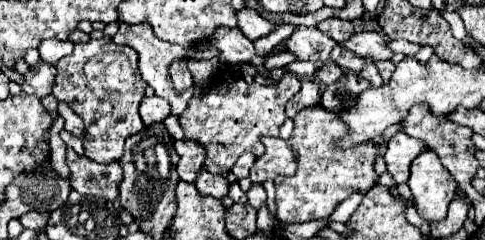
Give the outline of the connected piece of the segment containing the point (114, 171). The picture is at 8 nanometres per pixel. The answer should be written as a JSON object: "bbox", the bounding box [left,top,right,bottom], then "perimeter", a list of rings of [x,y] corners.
{"bbox":[67,147,121,199],"perimeter":[[[67,147],[67,165],[71,169],[71,187],[81,195],[93,195],[103,199],[115,199],[117,187],[121,183],[121,165],[111,161],[111,165],[99,165],[85,155],[77,155]]]}

